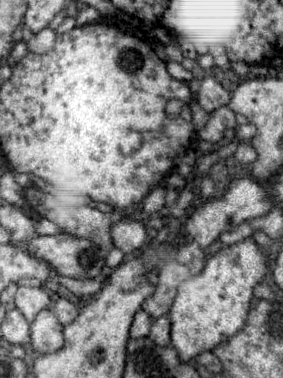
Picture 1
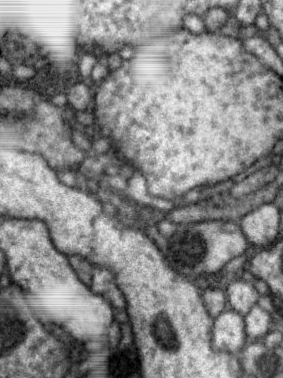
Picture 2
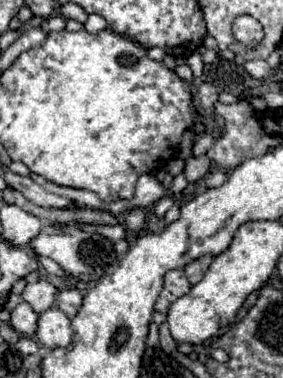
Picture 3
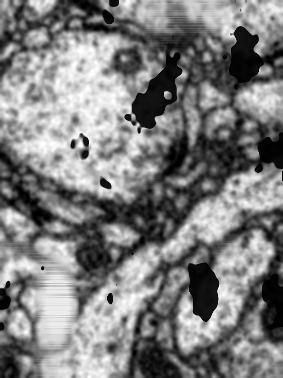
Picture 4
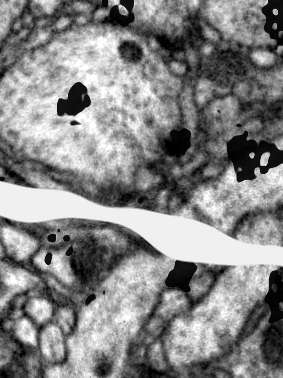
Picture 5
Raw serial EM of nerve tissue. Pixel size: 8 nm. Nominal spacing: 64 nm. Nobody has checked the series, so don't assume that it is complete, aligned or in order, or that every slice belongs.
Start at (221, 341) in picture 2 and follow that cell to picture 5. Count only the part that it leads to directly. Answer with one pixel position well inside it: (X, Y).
(52, 340)

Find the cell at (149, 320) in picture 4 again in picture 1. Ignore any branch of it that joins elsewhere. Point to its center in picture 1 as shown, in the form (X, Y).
(140, 328)

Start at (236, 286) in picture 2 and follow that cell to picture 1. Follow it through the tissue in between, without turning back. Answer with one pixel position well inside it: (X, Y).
(30, 302)

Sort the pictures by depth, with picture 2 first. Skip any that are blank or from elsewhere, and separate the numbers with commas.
2, 3, 5, 4, 1

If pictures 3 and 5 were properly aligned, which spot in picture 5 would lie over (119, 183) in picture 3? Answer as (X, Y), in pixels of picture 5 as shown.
(118, 166)

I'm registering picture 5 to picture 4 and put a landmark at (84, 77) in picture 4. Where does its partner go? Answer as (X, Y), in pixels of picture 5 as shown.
(92, 66)

